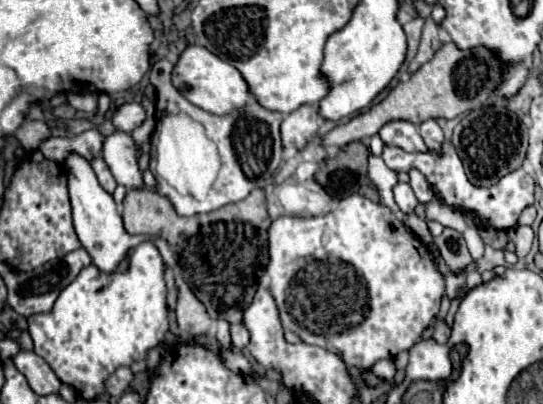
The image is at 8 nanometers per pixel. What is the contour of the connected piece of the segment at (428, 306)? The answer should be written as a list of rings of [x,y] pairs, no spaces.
[[[351,194],[347,198],[343,198],[339,202],[339,208],[323,214],[323,216],[311,216],[311,218],[301,218],[301,216],[281,216],[277,220],[271,222],[269,226],[269,268],[267,274],[271,278],[271,294],[277,302],[279,308],[279,316],[283,322],[285,330],[295,332],[305,344],[313,344],[313,346],[321,346],[337,356],[341,356],[341,360],[345,362],[347,368],[357,368],[357,370],[371,370],[375,366],[375,362],[379,360],[393,360],[399,352],[411,350],[419,338],[421,332],[435,320],[439,306],[441,306],[441,298],[445,294],[445,280],[443,276],[437,272],[437,266],[433,262],[433,254],[427,248],[427,244],[423,244],[415,234],[411,234],[405,224],[385,206],[385,204],[377,204],[371,202],[359,194]]]

